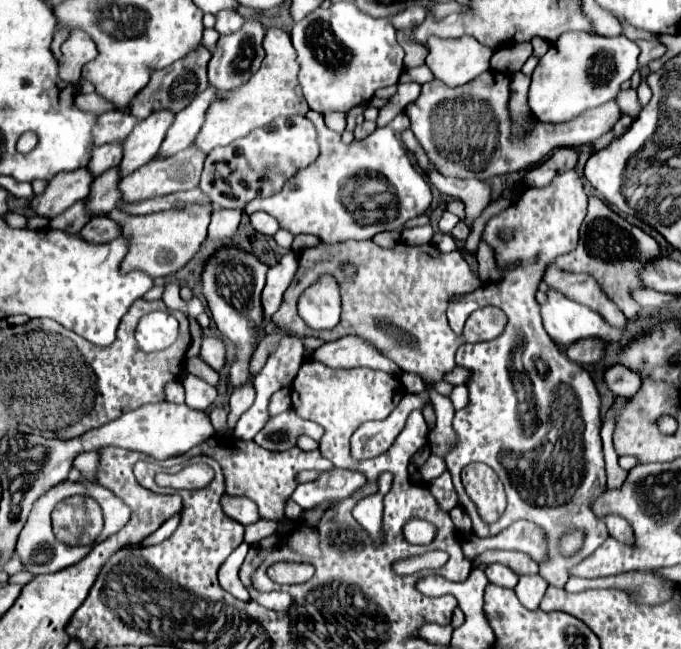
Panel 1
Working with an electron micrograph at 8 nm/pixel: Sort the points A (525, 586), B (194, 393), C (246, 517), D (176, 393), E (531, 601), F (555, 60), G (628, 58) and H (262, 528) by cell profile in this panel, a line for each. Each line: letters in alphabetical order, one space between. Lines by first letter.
A E
B
C
D
F G
H

